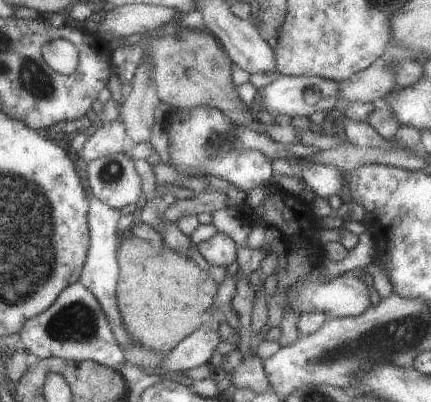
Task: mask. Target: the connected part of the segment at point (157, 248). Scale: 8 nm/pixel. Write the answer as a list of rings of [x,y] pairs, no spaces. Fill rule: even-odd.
[[[121,237],[118,245],[119,276],[116,286],[116,308],[120,310],[122,322],[130,338],[146,348],[166,354],[183,338],[192,334],[204,322],[209,310],[214,306],[218,286],[212,275],[200,268],[193,258],[182,256],[176,250],[164,247],[161,243],[139,237]]]

